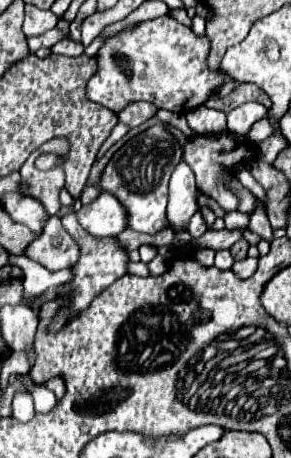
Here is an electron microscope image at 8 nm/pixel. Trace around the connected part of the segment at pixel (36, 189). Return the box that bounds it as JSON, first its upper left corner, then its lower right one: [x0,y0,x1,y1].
[21,151,65,215]

